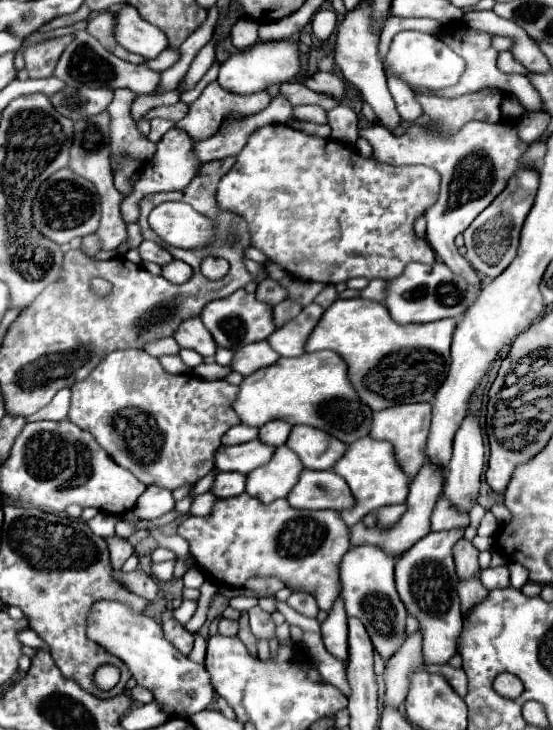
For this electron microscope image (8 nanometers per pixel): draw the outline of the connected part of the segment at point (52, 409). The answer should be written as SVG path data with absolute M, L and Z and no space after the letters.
M60 389L54 399L42 407L38 413L30 415L28 421L42 421L42 419L48 419L48 421L64 421L68 419L68 409L70 409L70 389Z

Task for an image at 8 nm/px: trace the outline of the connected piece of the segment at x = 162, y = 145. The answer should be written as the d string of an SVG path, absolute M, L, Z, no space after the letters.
M170 129L168 133L162 135L162 139L156 143L156 153L150 161L146 161L140 169L138 181L134 183L132 191L124 195L122 205L120 205L120 213L124 223L136 223L140 217L140 201L146 195L152 193L160 193L160 191L180 191L184 189L200 171L204 163L194 155L194 139L186 135L186 131L182 129Z

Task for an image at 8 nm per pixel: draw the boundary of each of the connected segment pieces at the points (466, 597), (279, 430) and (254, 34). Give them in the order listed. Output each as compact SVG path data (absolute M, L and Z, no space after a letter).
M480 577L458 581L458 591L462 601L462 617L466 617L470 609L474 609L478 603L482 603L488 597L488 589L484 589L484 585L480 583Z
M270 421L264 427L260 427L260 441L268 443L268 445L274 445L274 447L280 447L280 445L286 443L290 431L292 431L290 423Z
M246 17L238 19L236 25L230 31L230 37L232 37L232 45L236 49L240 49L240 51L252 47L258 41L258 25L256 25L256 21L246 19Z

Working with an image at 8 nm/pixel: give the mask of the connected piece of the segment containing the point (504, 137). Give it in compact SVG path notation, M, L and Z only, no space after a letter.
M472 121L460 129L456 137L442 137L426 133L426 129L412 123L412 127L404 135L392 135L380 125L370 125L366 129L360 129L360 137L368 139L372 145L374 157L380 163L388 165L428 165L434 167L442 175L440 183L440 197L438 201L426 211L428 221L428 233L426 239L436 251L436 255L452 267L452 271L464 275L464 279L472 279L472 283L480 283L476 271L470 267L470 263L458 255L454 237L460 235L474 219L480 215L508 185L508 179L518 169L534 169L530 165L524 165L520 159L524 151L528 149L528 143L524 143L518 137L518 129L514 121L498 121L498 123L484 123L484 121Z

